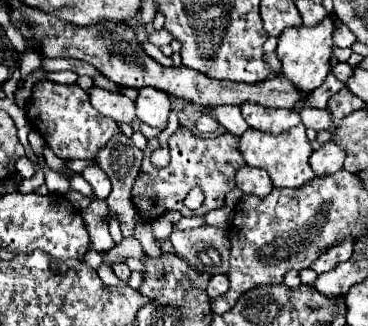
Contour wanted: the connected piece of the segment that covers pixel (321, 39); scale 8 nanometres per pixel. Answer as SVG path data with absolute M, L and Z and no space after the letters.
M324 18L318 26L306 28L306 26L298 26L298 28L286 28L280 36L276 54L282 62L282 76L286 80L290 80L292 84L296 84L296 88L304 94L316 90L318 86L322 86L326 74L330 72L330 56L332 56L332 30L334 24L330 18Z

